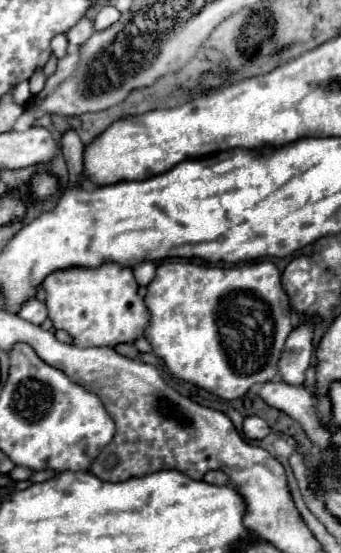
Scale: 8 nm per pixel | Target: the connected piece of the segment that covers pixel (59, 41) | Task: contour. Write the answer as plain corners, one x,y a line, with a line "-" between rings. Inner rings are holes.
56,35
56,37
52,39
52,53
54,53
58,59
66,55
66,47
68,47
66,35

